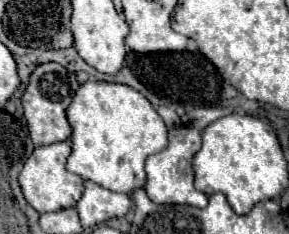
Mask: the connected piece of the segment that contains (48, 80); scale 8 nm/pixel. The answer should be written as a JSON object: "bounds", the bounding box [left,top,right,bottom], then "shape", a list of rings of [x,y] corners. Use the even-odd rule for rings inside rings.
{"bounds":[23,63,79,145],"shape":[[[43,63],[31,73],[31,81],[23,93],[23,109],[29,123],[29,135],[35,145],[51,145],[59,141],[67,141],[71,137],[71,125],[65,117],[65,109],[69,107],[69,101],[73,101],[73,93],[77,93],[79,81],[75,73],[67,71],[59,63]]]}

